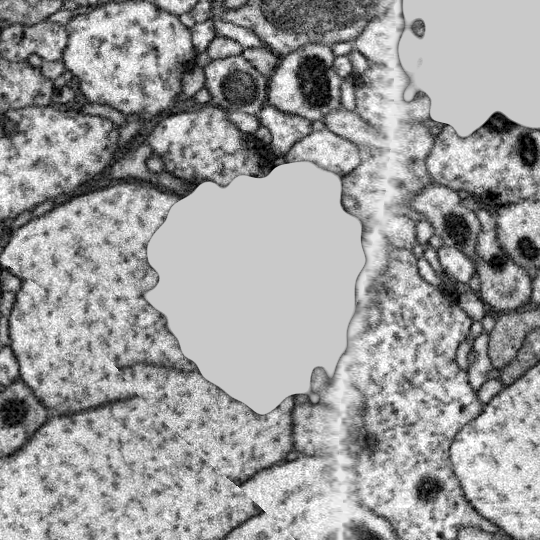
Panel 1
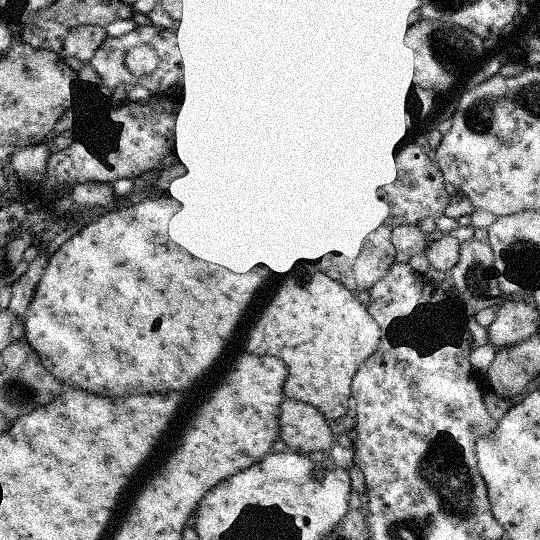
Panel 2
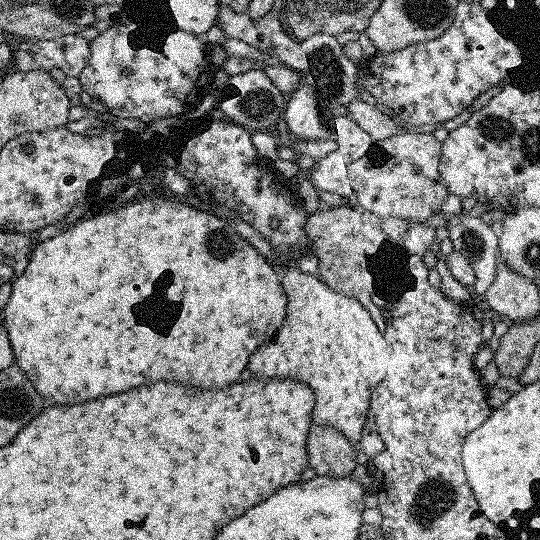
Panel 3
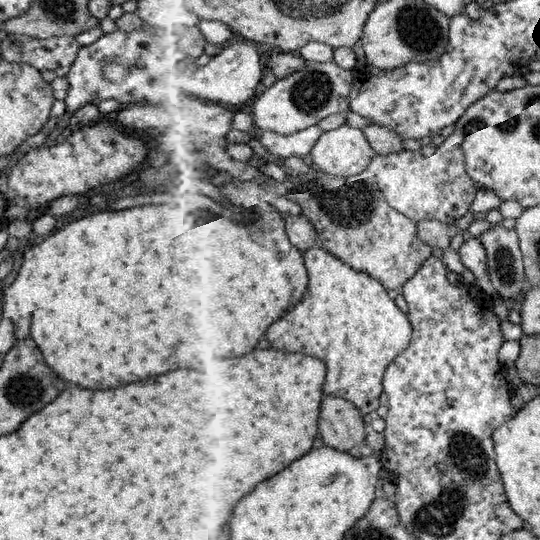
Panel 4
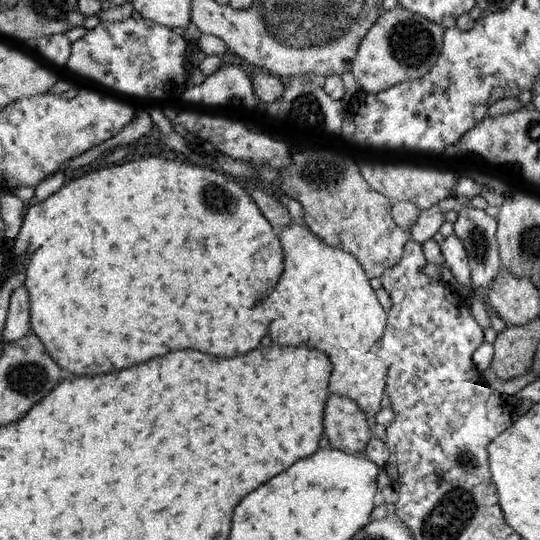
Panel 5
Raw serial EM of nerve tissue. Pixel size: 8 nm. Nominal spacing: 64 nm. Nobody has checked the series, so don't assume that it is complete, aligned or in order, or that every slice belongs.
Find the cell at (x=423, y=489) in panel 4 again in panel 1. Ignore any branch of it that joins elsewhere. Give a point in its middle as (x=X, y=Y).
(x=418, y=399)

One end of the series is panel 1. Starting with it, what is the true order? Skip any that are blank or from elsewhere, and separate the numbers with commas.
1, 3, 5, 4, 2

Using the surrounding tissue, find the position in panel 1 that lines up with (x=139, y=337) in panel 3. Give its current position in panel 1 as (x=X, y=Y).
(x=121, y=320)

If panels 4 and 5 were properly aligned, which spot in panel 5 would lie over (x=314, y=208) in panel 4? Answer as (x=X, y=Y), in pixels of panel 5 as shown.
(x=298, y=190)

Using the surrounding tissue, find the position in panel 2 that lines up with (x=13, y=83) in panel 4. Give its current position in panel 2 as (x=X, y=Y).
(x=35, y=72)

